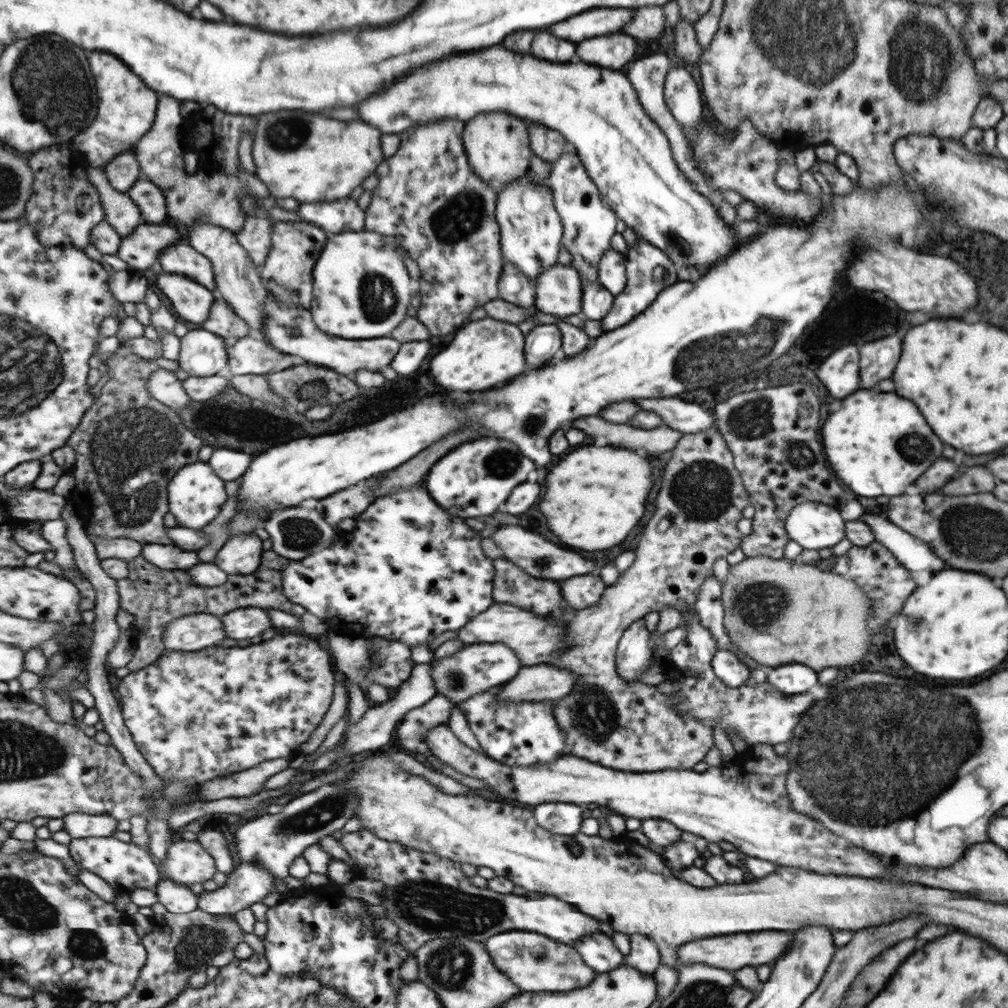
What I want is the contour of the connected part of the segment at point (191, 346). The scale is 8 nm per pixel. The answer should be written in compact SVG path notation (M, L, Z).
M193 329L182 338L181 368L192 377L216 376L229 370L230 342L216 332Z

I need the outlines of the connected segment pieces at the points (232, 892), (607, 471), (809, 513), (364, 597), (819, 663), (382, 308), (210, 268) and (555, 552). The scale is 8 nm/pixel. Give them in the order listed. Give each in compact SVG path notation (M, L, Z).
M246 861L243 863L239 862L237 869L228 876L226 886L201 894L199 907L215 915L230 915L234 917L240 910L251 908L251 906L254 906L254 903L262 902L268 894L276 891L277 878L271 870L268 870L258 861L250 863Z
M586 446L580 450L574 450L568 454L560 464L556 464L550 470L550 480L546 480L546 494L540 500L540 510L548 520L548 528L552 534L558 536L558 540L570 548L578 550L606 550L616 544L620 544L628 532L638 524L638 520L646 512L646 498L652 488L652 466L646 458L638 456L632 450L622 448L598 448L598 446Z
M808 501L794 507L788 518L789 540L802 546L803 550L822 550L836 547L846 539L846 522L842 519L839 509L832 505Z
M410 488L410 490L402 490L398 494L392 496L380 496L368 506L364 512L355 517L356 530L350 533L348 540L337 539L329 548L323 549L317 554L312 554L302 561L293 561L284 573L284 592L292 602L302 604L310 612L325 618L337 632L347 635L356 633L363 634L367 638L384 637L393 641L400 641L410 648L419 647L420 643L431 642L446 630L458 630L465 626L470 619L481 612L486 611L488 606L492 606L493 592L496 590L494 586L494 576L496 566L494 561L488 559L482 548L480 534L471 530L462 520L461 517L448 514L446 510L442 510L441 506L424 490L424 488Z
M764 556L746 557L746 559L737 564L729 565L728 578L726 578L724 584L721 584L721 588L724 590L724 594L721 596L725 616L723 623L731 643L734 646L738 646L740 651L746 653L750 659L760 665L765 665L769 668L780 666L784 662L798 662L798 664L804 664L804 666L808 666L812 670L822 670L822 668L828 668L828 666L850 666L850 664L856 664L868 652L868 642L866 640L870 638L870 634L868 634L866 620L868 620L868 606L870 606L871 600L848 576L844 577L842 574L818 569L817 565L792 562L784 558L773 560Z
M362 230L331 234L329 244L315 270L315 297L311 311L318 326L332 336L350 340L364 340L392 336L392 332L406 320L412 298L412 280L400 260L400 243L380 232Z
M180 241L166 247L161 252L159 263L166 273L191 277L211 288L217 294L218 299L223 298L217 285L217 273L214 270L213 260L194 248L192 244L184 244Z
M500 526L492 536L490 536L496 546L502 550L504 559L518 565L526 574L534 578L546 579L551 581L562 582L568 578L573 579L574 576L584 576L585 574L598 573L597 566L594 566L592 560L582 558L576 552L564 550L548 540L544 540L538 534L532 534L520 526Z

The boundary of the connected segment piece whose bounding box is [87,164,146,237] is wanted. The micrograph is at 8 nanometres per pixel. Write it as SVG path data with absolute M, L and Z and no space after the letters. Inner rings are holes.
M88 166L88 176L100 189L107 221L123 236L134 234L134 231L146 222L138 203L128 194L120 192L112 183L108 171Z

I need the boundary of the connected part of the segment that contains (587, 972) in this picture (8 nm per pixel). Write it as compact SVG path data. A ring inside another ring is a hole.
M514 930L494 935L486 940L486 952L494 966L522 992L568 992L588 986L598 975L573 945L556 942L534 931Z

